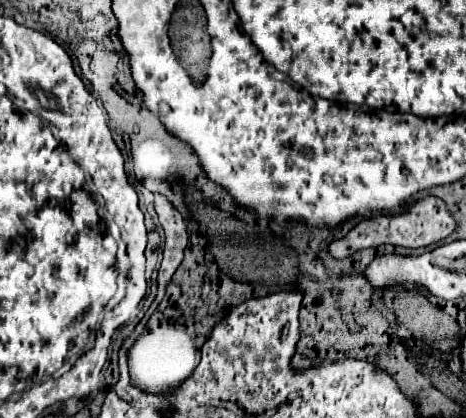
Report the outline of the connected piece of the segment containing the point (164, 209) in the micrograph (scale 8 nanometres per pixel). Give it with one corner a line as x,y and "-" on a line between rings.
155,194
155,212
159,214
159,222
167,238
163,250
163,262
159,268
159,288
163,290
171,280
173,272
177,270
179,262
183,260
183,250
189,238
187,238
187,228
181,212
163,194

